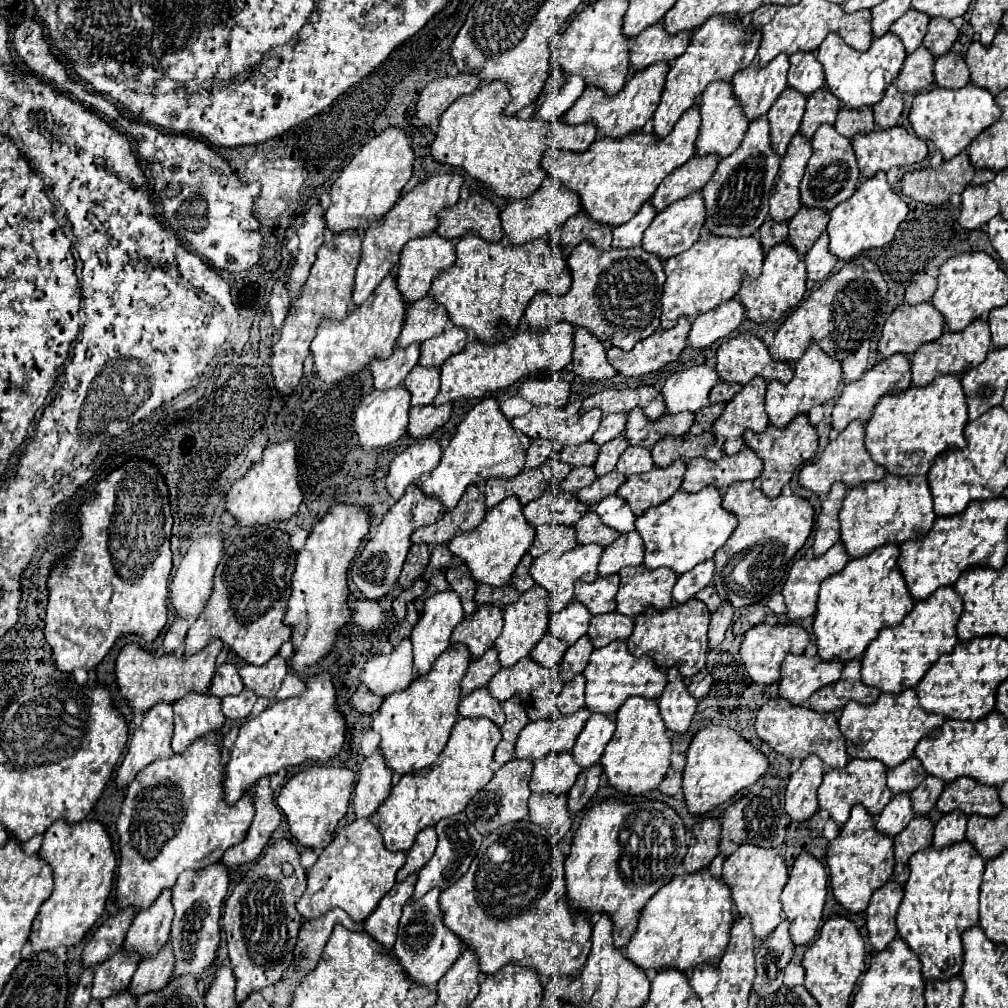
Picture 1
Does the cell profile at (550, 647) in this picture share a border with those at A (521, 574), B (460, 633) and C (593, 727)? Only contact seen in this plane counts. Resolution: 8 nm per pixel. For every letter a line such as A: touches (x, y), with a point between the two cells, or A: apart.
A: apart
B: apart
C: apart

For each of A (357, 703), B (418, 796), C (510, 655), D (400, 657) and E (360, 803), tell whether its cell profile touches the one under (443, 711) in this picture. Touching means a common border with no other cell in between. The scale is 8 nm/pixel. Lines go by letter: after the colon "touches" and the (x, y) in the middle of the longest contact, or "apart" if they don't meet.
A: touches (378, 707)
B: touches (438, 755)
C: apart
D: touches (401, 690)
E: touches (384, 761)

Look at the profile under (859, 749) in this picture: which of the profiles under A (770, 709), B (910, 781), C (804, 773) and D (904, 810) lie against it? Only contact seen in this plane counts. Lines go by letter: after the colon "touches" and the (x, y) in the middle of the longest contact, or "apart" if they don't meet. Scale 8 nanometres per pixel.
A: touches (843, 739)
B: touches (900, 763)
C: apart
D: apart

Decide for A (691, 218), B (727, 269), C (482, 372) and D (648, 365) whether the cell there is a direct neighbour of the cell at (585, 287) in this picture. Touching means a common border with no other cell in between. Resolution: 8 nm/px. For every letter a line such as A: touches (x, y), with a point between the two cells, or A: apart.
A: touches (651, 254)
B: touches (660, 295)
C: touches (551, 325)
D: touches (635, 344)

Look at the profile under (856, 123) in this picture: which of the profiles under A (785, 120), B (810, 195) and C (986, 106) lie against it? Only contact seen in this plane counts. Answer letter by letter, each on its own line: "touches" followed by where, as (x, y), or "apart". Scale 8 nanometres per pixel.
A: apart
B: touches (840, 133)
C: apart

